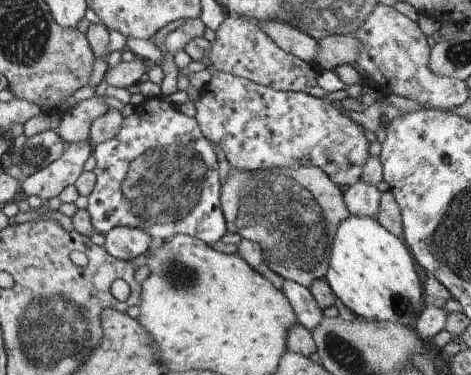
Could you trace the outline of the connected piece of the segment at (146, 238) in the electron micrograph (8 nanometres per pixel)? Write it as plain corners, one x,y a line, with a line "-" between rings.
130,226
114,228
105,236
106,242
103,246
114,258
122,260
134,259
155,245
152,236
146,234
146,230

